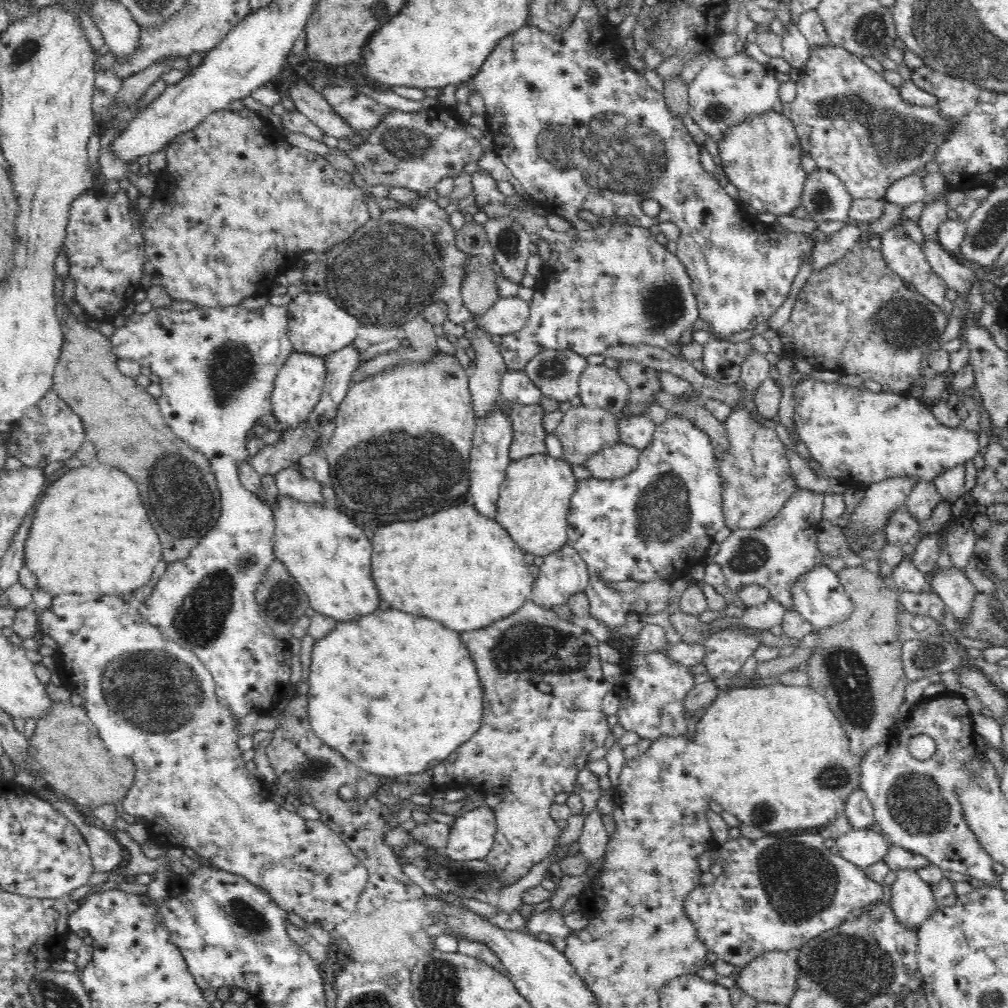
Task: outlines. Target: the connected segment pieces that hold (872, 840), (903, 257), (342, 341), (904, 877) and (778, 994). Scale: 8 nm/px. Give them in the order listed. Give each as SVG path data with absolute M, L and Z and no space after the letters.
M852 829L837 839L840 856L860 868L883 860L890 848L880 833L870 829Z
M901 226L891 228L882 233L881 250L884 260L888 266L900 277L902 277L910 286L913 286L918 293L923 294L934 304L944 308L948 314L951 314L953 302L945 297L947 284L932 270L932 266L926 258L926 253L922 250L921 244L918 244L906 235L906 231Z
M300 290L300 294L287 304L287 309L289 312L289 340L292 342L293 352L302 355L326 359L326 356L351 346L361 326L354 316L348 314L323 292L310 294Z
M906 868L897 875L888 897L890 905L902 923L918 927L934 912L938 903L933 899L931 886L919 876L918 869Z
M774 950L756 956L742 967L735 986L758 1002L787 1005L800 973L798 950Z

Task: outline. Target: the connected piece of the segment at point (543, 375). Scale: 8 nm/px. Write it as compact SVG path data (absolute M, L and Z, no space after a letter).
M544 350L526 364L524 372L543 397L562 403L579 396L580 374L587 366L586 357L574 352Z

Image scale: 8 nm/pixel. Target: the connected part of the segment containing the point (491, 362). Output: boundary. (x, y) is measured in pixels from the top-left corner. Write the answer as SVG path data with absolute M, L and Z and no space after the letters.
M478 324L473 332L476 338L471 340L471 344L476 354L476 370L469 377L469 390L473 397L476 416L480 416L485 415L502 400L501 378L508 369L499 347L490 340L491 336L486 335Z

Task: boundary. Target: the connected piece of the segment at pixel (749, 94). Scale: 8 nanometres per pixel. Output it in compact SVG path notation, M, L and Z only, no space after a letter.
M742 50L720 58L714 55L704 65L700 74L689 84L689 107L687 113L700 129L717 142L734 124L751 117L754 113L763 113L772 109L778 101L780 82L775 77L774 69L769 65L756 62L748 52Z

